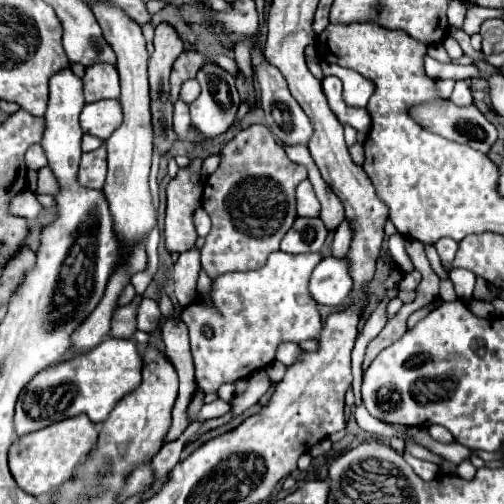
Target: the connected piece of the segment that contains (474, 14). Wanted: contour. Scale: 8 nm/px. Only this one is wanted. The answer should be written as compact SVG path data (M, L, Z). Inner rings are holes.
M472 7L472 9L468 9L468 13L466 13L466 21L464 21L464 31L466 31L468 35L478 33L480 23L486 21L488 17L492 17L492 13L488 13L486 7Z

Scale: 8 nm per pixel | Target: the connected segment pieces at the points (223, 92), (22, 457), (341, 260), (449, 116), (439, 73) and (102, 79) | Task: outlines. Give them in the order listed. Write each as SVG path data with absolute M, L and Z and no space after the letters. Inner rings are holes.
M208 61L206 65L202 65L196 73L196 81L202 87L200 97L190 105L190 117L192 117L192 125L198 127L198 131L206 137L206 139L214 139L222 133L228 131L228 127L234 123L236 119L236 111L240 105L240 95L236 89L236 79L224 71L222 67L218 67L214 61Z
M76 415L52 423L40 431L34 431L26 437L20 437L8 453L10 471L20 489L38 497L58 489L66 479L72 477L74 467L94 449L98 439L98 427L90 421L88 415Z
M326 257L314 269L310 279L310 293L320 305L344 305L350 299L354 279L350 275L350 261L346 257Z
M438 101L438 103L426 103L422 107L414 107L414 117L418 119L418 123L422 127L426 127L428 131L434 131L446 139L458 141L458 143L466 143L472 149L480 151L480 153L488 153L490 147L494 145L494 141L498 139L498 131L496 127L484 117L484 113L476 107L476 105L468 105L468 107L458 107L452 101Z
M430 55L424 57L426 63L426 73L432 75L436 81L438 79L466 79L479 78L480 72L476 65L458 65L458 63L438 63Z
M94 63L86 67L84 97L86 97L86 103L94 103L100 99L118 99L120 81L118 81L116 67L110 63Z

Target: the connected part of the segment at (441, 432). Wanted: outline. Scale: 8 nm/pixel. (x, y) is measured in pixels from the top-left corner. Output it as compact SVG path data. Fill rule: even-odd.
M430 425L430 427L428 427L428 433L430 433L432 439L436 439L436 441L442 443L451 443L455 441L453 435L450 435L450 431L448 431L446 427L442 427L442 425Z

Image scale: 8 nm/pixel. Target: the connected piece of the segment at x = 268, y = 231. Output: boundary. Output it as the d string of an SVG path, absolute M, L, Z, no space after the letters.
M250 125L248 129L240 131L240 135L236 135L232 141L224 145L224 149L220 151L220 165L204 181L204 193L202 193L202 207L212 219L212 231L206 235L206 243L202 251L202 259L204 259L202 269L208 273L210 279L216 279L232 271L250 271L264 267L268 255L280 249L282 237L298 217L296 187L306 177L308 177L306 169L288 159L284 147L276 143L274 135L264 125Z

